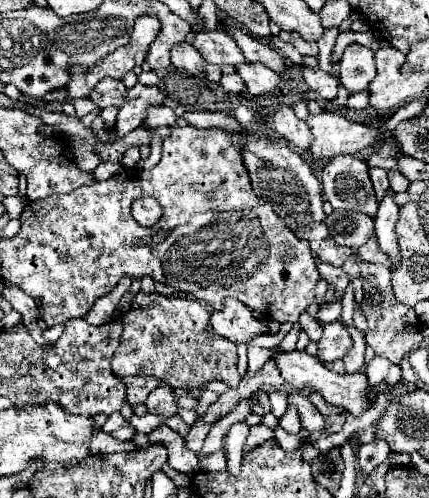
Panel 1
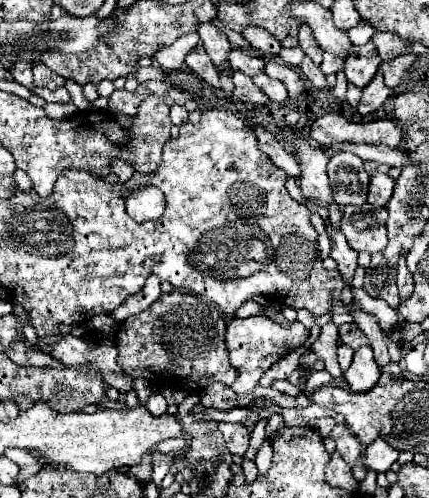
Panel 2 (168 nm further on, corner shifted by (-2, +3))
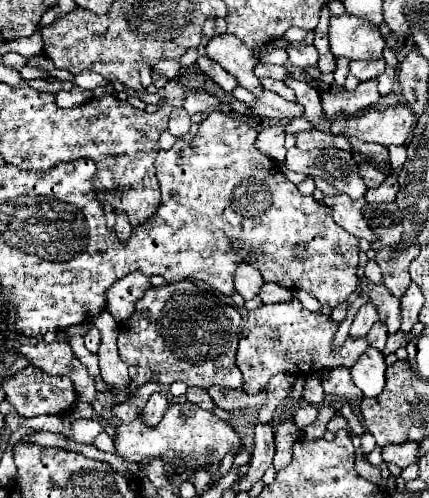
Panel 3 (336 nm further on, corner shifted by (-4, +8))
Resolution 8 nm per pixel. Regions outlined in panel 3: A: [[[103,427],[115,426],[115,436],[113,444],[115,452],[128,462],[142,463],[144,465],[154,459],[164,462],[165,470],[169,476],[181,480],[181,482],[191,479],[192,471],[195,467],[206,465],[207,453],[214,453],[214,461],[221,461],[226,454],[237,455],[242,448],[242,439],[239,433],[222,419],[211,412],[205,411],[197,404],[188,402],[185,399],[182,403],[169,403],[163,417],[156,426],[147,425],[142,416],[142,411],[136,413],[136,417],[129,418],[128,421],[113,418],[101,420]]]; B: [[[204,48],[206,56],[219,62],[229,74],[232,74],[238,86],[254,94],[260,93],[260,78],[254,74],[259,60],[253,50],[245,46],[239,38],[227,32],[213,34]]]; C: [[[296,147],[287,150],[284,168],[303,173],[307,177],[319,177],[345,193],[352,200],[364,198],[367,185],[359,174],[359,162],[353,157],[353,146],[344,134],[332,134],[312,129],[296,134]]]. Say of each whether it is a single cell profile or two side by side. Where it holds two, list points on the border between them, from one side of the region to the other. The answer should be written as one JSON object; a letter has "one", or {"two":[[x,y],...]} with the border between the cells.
{"A":"one","B":"one","C":{"two":[[296,147],[304,150],[335,147],[349,151]]}}

